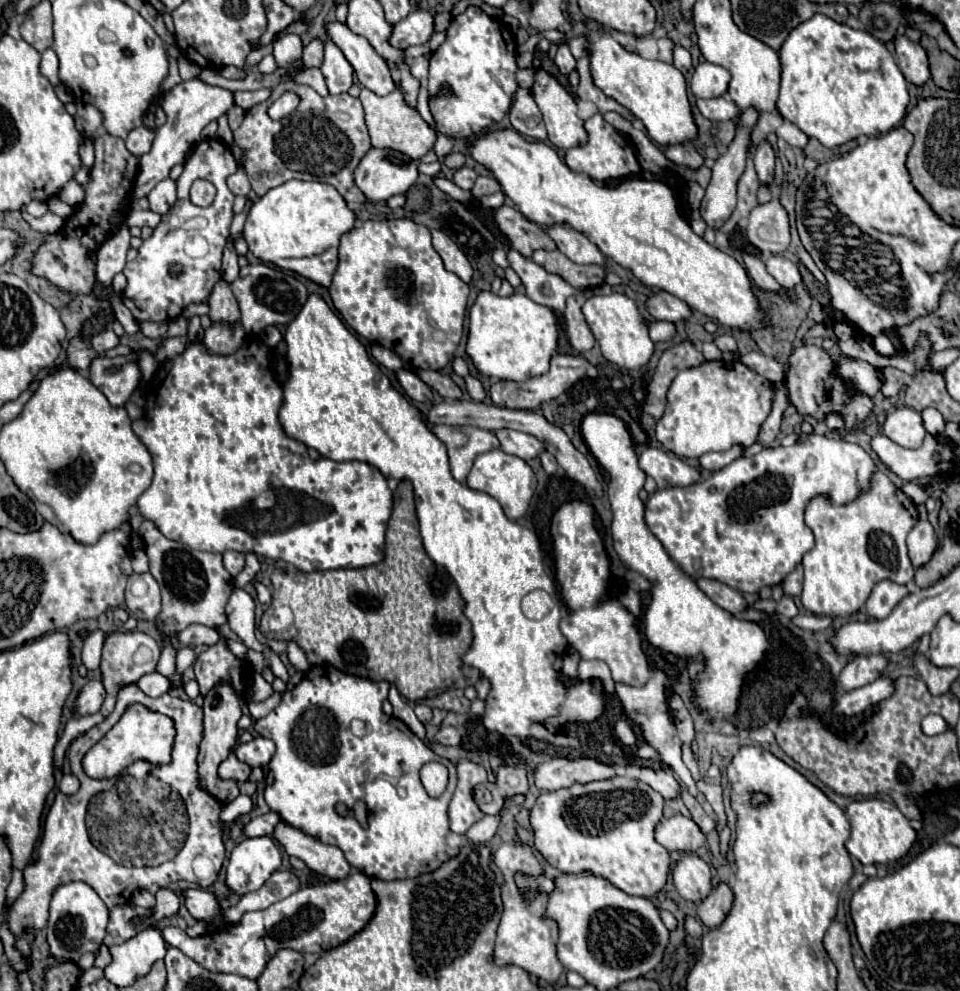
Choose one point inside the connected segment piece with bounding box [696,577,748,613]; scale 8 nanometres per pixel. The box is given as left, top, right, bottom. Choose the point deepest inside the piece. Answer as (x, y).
(726, 597)

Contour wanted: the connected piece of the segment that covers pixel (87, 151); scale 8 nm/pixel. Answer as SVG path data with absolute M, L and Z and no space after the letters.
M86 139L86 141L82 143L82 147L80 147L80 157L82 157L82 163L84 163L86 167L92 167L92 165L94 165L94 145L92 145L90 139Z

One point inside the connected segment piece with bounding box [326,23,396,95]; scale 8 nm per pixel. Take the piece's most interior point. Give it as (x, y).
(372, 72)

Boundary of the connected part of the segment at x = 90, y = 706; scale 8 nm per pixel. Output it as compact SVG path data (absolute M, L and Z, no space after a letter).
M90 679L78 699L76 699L76 705L78 705L78 715L92 715L92 713L98 713L102 703L104 703L104 697L106 697L106 689L104 689L104 683L102 679Z

